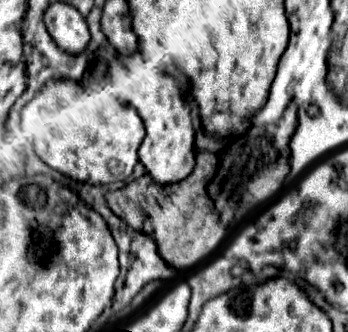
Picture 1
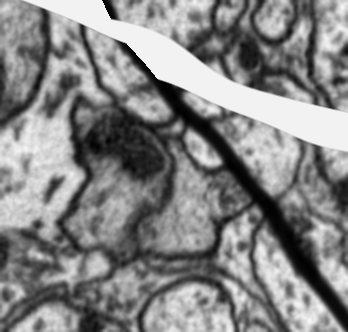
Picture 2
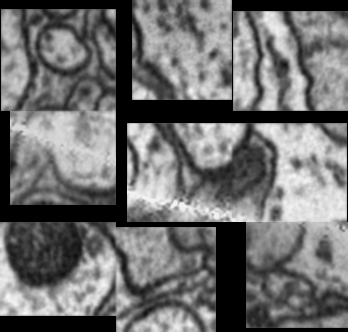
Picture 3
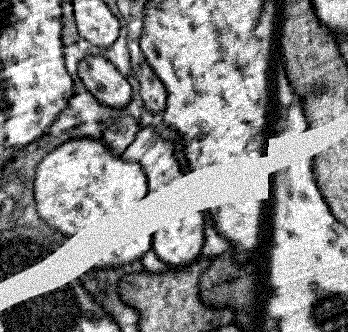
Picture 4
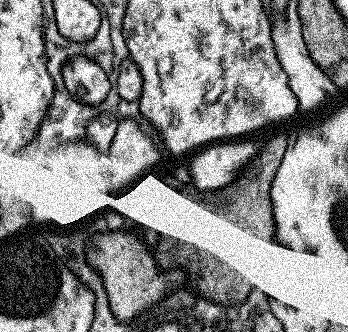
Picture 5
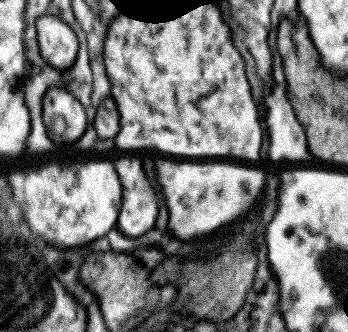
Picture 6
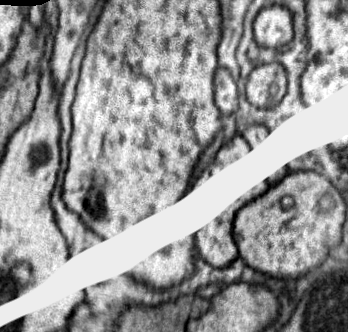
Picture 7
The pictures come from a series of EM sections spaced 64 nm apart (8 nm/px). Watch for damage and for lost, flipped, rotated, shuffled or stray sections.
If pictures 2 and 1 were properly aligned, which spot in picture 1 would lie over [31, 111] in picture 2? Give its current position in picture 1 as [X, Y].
[331, 115]

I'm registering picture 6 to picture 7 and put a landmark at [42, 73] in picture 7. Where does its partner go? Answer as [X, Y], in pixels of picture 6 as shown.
[290, 95]

